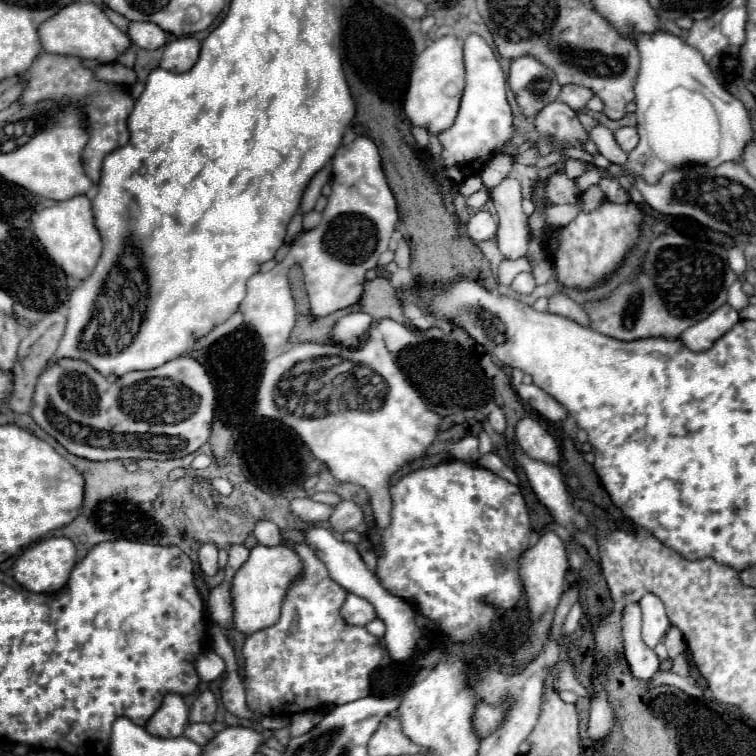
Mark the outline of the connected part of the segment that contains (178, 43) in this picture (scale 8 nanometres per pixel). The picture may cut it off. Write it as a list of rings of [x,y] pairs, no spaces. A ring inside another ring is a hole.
[[[177,38],[173,42],[169,42],[163,50],[163,58],[161,58],[161,68],[169,70],[169,72],[187,72],[193,68],[195,60],[199,58],[199,48],[201,42],[197,38]]]

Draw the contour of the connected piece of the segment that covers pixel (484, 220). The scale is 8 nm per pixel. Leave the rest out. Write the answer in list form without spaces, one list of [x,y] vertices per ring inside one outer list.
[[[485,210],[475,212],[467,224],[467,236],[473,242],[487,242],[487,240],[495,240],[495,232],[497,232],[497,222],[493,220],[493,216]]]

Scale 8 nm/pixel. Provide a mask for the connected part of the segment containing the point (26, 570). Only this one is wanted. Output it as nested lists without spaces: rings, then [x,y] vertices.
[[[43,538],[23,550],[13,564],[13,578],[31,592],[57,592],[65,586],[71,568],[75,566],[75,546],[69,538]]]

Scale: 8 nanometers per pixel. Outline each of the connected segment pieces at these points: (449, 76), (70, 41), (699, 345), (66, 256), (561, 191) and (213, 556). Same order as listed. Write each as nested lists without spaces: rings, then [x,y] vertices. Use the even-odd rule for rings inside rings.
[[[443,36],[427,46],[413,64],[409,90],[405,96],[403,110],[409,122],[417,128],[425,128],[429,134],[439,134],[451,128],[455,122],[461,94],[465,86],[465,68],[463,68],[463,46],[455,36]]]
[[[73,2],[57,12],[55,18],[43,22],[39,26],[39,38],[43,44],[43,50],[49,54],[61,54],[61,56],[79,56],[85,60],[97,60],[99,64],[113,64],[117,58],[129,50],[131,40],[125,32],[121,32],[115,24],[109,22],[109,18],[103,14],[103,10],[93,2]]]
[[[723,304],[723,308],[717,308],[715,312],[711,312],[711,316],[707,316],[699,324],[693,324],[691,328],[687,328],[687,332],[679,336],[679,340],[689,350],[701,352],[701,350],[711,348],[713,342],[721,338],[725,332],[729,332],[739,320],[741,320],[739,312],[731,308],[729,304]]]
[[[75,196],[65,202],[57,200],[43,200],[35,206],[31,214],[31,224],[33,232],[51,256],[51,260],[65,270],[65,274],[83,280],[87,278],[95,264],[99,262],[101,256],[101,238],[99,232],[93,224],[93,214],[91,214],[91,200],[87,196]]]
[[[565,172],[555,174],[555,176],[547,182],[545,196],[547,196],[547,200],[549,200],[551,204],[573,204],[573,202],[577,202],[577,198],[579,198],[573,180],[569,180],[569,178],[565,176]]]
[[[205,544],[199,548],[199,564],[201,570],[207,576],[213,576],[219,572],[219,562],[217,562],[217,548],[213,544]]]

